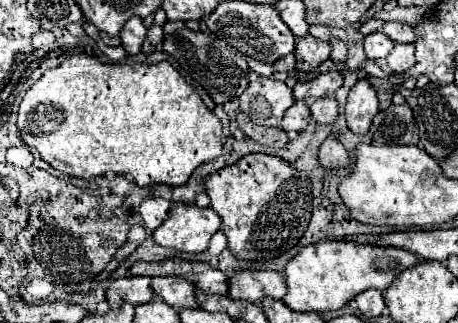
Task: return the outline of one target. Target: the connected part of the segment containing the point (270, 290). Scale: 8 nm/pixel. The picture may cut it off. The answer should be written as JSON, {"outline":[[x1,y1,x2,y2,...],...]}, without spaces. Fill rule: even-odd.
{"outline":[[244,270,244,272,230,274,230,298,236,298,236,300,246,300,254,304,260,304,260,300,266,296,282,300,286,290,288,288,284,286,284,276,280,276,274,270]]}

